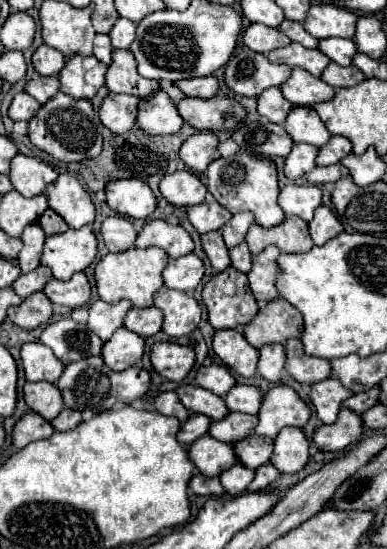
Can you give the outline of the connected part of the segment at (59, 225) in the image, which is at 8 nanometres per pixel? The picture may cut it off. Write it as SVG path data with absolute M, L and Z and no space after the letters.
M47 209L41 219L39 219L41 229L45 231L45 235L57 235L57 233L65 233L69 229L69 225L65 223L63 217L59 217L53 209Z

